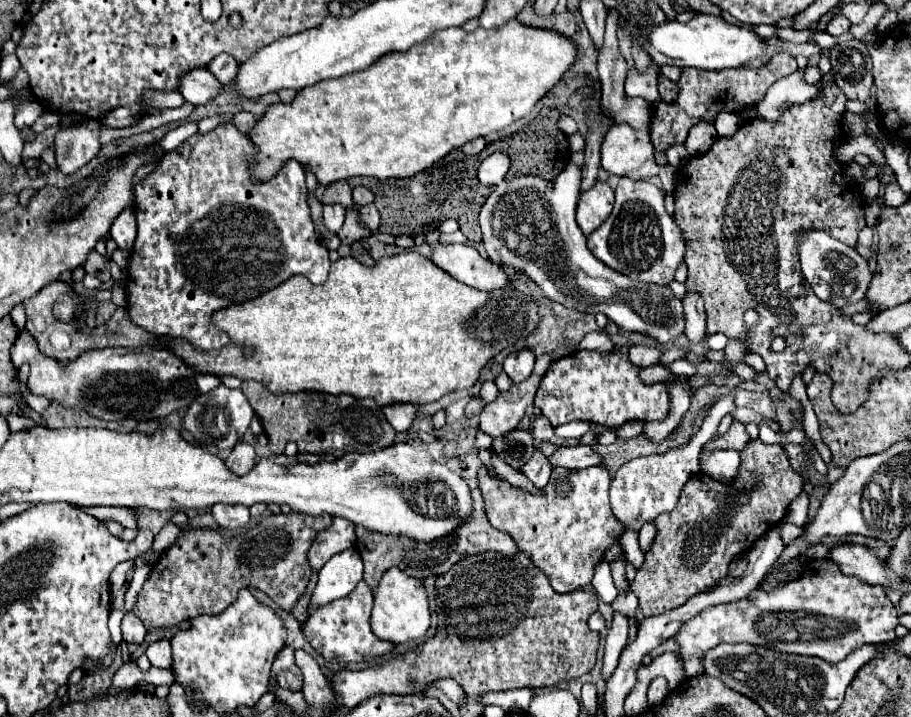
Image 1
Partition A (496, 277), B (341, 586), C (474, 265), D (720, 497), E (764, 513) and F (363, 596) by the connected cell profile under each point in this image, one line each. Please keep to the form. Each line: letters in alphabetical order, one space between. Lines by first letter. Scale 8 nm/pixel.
A C
B
D E
F

